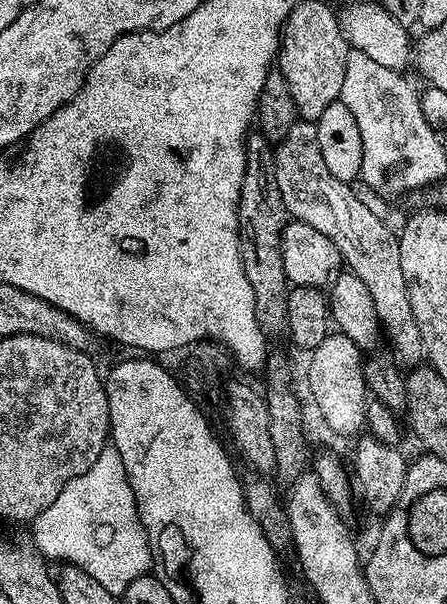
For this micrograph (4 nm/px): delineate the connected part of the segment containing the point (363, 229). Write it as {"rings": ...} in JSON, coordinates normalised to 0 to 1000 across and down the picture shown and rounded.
{"rings":[[[667,200],[655,204],[651,214],[642,214],[642,227],[633,227],[626,237],[617,238],[611,258],[615,260],[615,300],[624,300],[624,320],[633,320],[633,339],[638,341],[640,351],[644,351],[662,368],[696,373],[696,379],[714,379],[714,386],[723,386],[732,392],[740,392],[740,399],[749,399],[749,406],[763,419],[770,440],[779,444],[787,454],[799,455],[803,465],[812,465],[812,472],[821,472],[821,480],[830,485],[830,498],[839,498],[843,530],[850,531],[868,561],[872,558],[879,568],[879,578],[890,588],[886,588],[886,593],[895,596],[899,603],[906,599],[911,604],[908,609],[922,611],[935,606],[935,603],[953,593],[951,573],[946,571],[946,558],[937,551],[937,538],[928,538],[928,518],[919,518],[919,492],[911,485],[911,465],[902,459],[902,439],[893,439],[893,394],[884,387],[884,382],[877,382],[877,379],[868,376],[872,371],[864,368],[864,364],[839,359],[839,356],[794,326],[794,321],[785,320],[781,305],[758,300],[758,293],[745,291],[740,280],[732,280],[732,267],[723,267],[723,247],[714,247],[714,220],[709,219],[707,202]]]}

